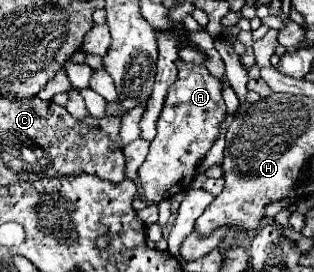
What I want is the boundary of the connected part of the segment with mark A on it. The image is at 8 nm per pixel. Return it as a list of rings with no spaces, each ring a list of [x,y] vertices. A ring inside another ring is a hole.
[[[179,61],[177,81],[169,87],[161,115],[157,119],[157,135],[151,141],[147,159],[137,171],[143,195],[151,203],[173,197],[189,187],[195,177],[195,167],[211,149],[219,135],[219,125],[225,119],[225,103],[221,97],[221,81],[215,79],[205,65]]]

